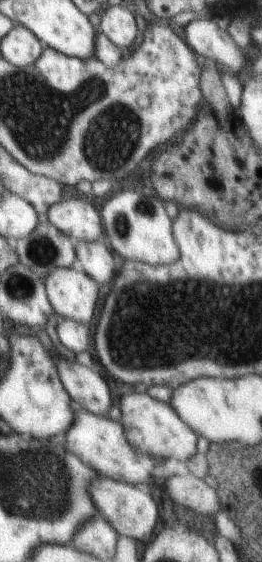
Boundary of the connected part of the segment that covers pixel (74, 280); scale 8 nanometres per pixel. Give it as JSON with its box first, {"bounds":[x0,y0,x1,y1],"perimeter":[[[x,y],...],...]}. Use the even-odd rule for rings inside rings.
{"bounds":[44,267,100,325],"perimeter":[[[56,267],[44,278],[48,301],[62,318],[92,325],[100,311],[100,287],[80,267]]]}

